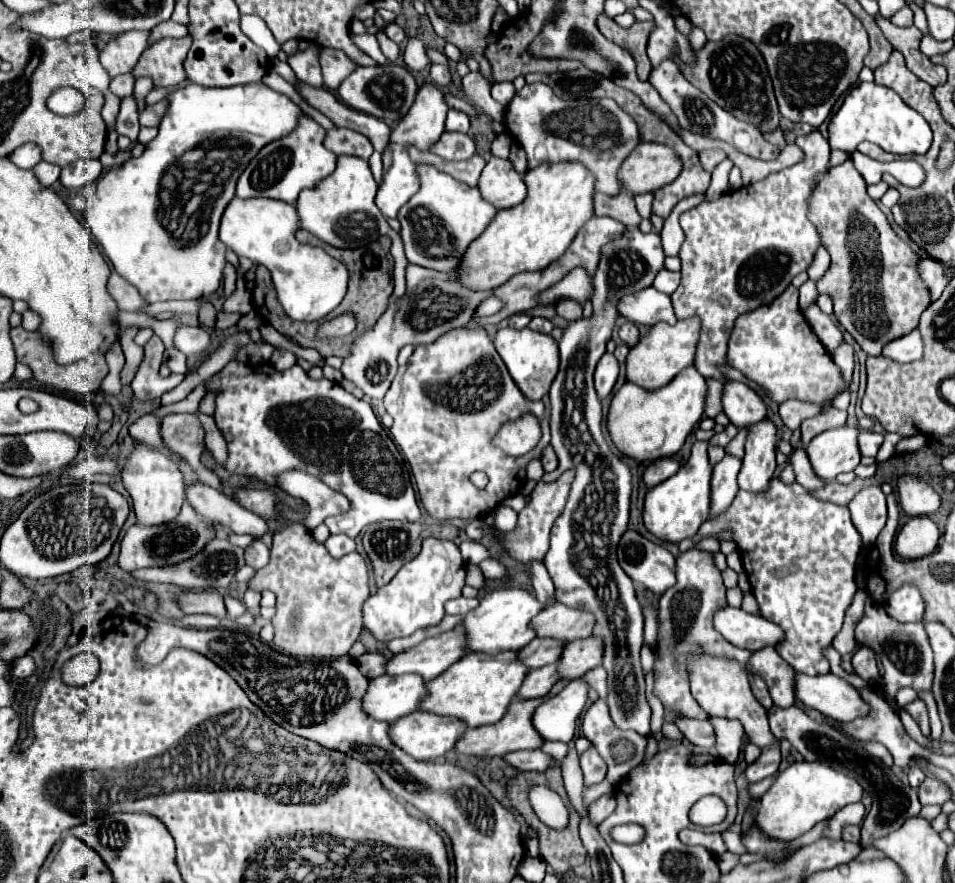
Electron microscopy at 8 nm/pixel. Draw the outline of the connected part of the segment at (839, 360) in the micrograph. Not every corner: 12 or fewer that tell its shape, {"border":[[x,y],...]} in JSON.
{"border":[[847,342],[833,350],[835,364],[845,380],[853,374],[853,346]]}

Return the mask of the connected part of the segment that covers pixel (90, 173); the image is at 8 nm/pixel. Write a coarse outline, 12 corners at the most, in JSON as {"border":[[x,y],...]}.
{"border":[[79,160],[61,170],[65,188],[97,182],[99,160]]}

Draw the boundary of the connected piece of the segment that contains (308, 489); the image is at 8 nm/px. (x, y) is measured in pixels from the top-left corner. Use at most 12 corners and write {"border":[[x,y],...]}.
{"border":[[307,472],[281,474],[279,488],[309,504],[309,530],[351,508]]}

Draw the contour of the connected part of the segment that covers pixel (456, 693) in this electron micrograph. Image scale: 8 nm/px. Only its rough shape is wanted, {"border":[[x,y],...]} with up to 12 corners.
{"border":[[515,650],[465,654],[419,710],[499,722],[529,672]]}

